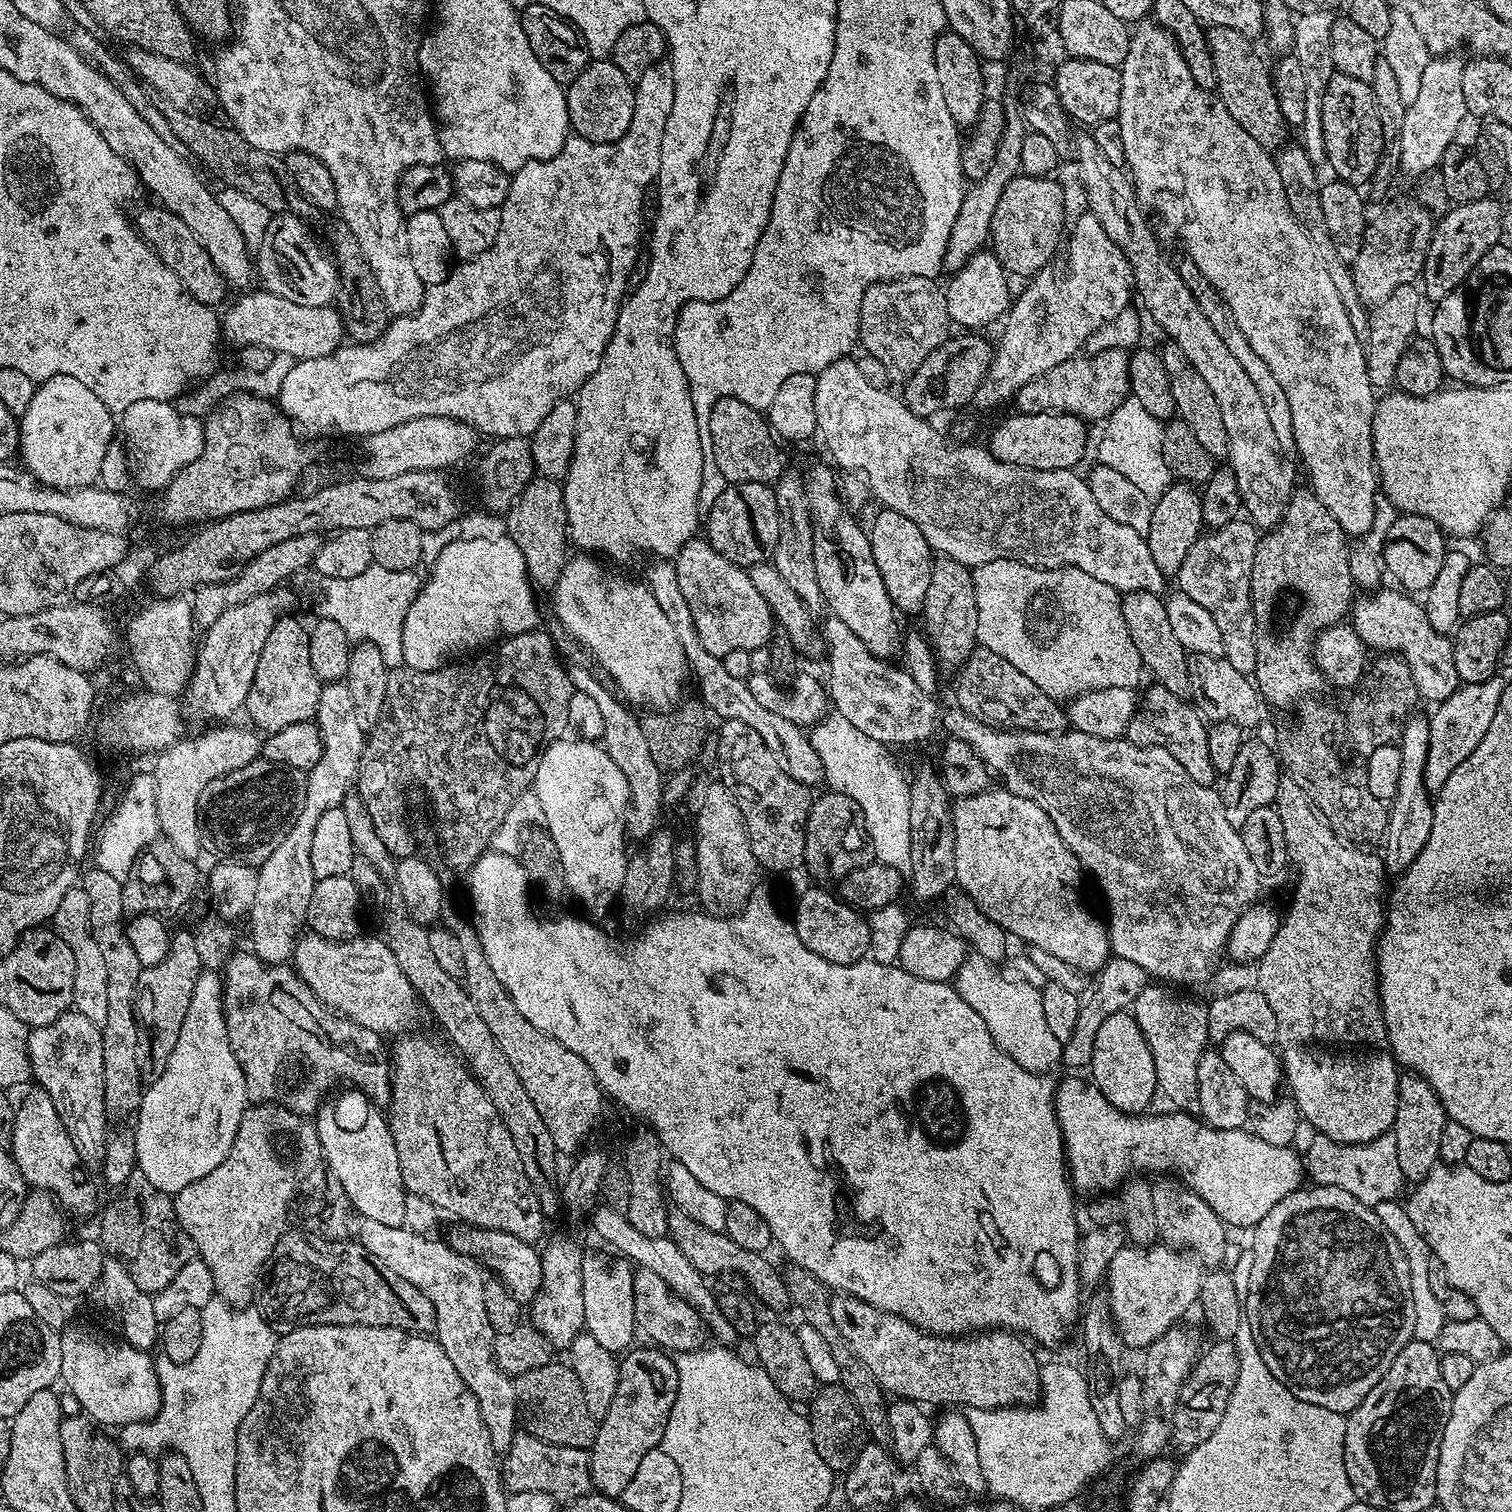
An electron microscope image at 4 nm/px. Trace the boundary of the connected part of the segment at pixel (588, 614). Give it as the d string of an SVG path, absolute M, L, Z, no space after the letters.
M576 554L568 559L568 565L562 570L562 574L558 578L554 591L551 593L552 604L556 607L555 619L566 629L571 639L579 642L585 649L587 649L591 659L598 662L599 666L608 674L610 681L615 689L621 694L621 697L627 703L640 704L652 710L666 710L674 705L677 705L683 697L684 682L688 679L690 669L688 667L688 660L685 657L685 652L682 650L681 643L678 642L678 636L674 632L674 628L670 623L666 614L659 608L658 602L654 599L653 592L645 583L640 583L622 576L609 576L608 573L602 570L601 564L596 561L593 555L590 554Z

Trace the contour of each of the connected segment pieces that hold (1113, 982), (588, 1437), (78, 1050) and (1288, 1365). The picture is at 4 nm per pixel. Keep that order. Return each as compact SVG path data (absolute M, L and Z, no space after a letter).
M1111 957L1097 975L1098 982L1094 992L1081 1003L1077 1025L1074 1026L1073 1036L1061 1047L1061 1063L1070 1070L1080 1070L1092 1063L1095 1034L1102 1022L1112 1013L1123 1012L1135 1002L1140 992L1148 985L1149 976L1142 966L1135 965L1125 959Z
M556 1363L538 1366L538 1370L530 1370L515 1377L516 1407L523 1431L554 1446L591 1449L598 1422L586 1407L586 1397L578 1383L578 1374L574 1374L574 1370L567 1363Z
M74 1010L63 1012L54 1022L28 1033L28 1057L32 1067L31 1079L54 1101L54 1110L74 1142L81 1162L89 1170L99 1169L106 1150L106 1106L102 1082L101 1025L82 1018Z
M1301 1186L1292 1192L1262 1222L1258 1222L1252 1236L1252 1252L1250 1251L1250 1278L1248 1291L1243 1293L1243 1315L1250 1322L1250 1330L1254 1334L1254 1342L1258 1346L1258 1354L1262 1354L1262 1362L1266 1362L1270 1374L1297 1396L1302 1402L1310 1402L1314 1406L1326 1406L1326 1410L1352 1412L1360 1405L1362 1398L1378 1386L1382 1374L1390 1370L1394 1358L1414 1339L1414 1298L1410 1295L1410 1262L1406 1262L1406 1254L1402 1254L1402 1246L1394 1242L1394 1234L1378 1222L1375 1207L1358 1202L1354 1194L1346 1194L1346 1190L1338 1190L1338 1186Z

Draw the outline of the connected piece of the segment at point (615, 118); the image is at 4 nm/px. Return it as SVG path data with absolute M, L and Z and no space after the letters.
M596 58L589 62L582 74L578 74L578 78L567 85L566 95L571 131L592 144L612 144L622 138L634 118L636 89L633 81L628 80L611 59Z

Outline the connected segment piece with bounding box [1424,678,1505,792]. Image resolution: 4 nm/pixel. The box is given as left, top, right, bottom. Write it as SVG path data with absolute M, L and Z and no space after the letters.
M1493 678L1477 684L1461 683L1460 689L1450 698L1446 698L1435 707L1434 714L1429 717L1430 750L1427 751L1424 783L1429 791L1437 792L1443 787L1450 774L1478 750L1478 742L1490 730L1490 722L1494 722L1494 714L1498 710L1498 702L1504 693L1505 681Z

